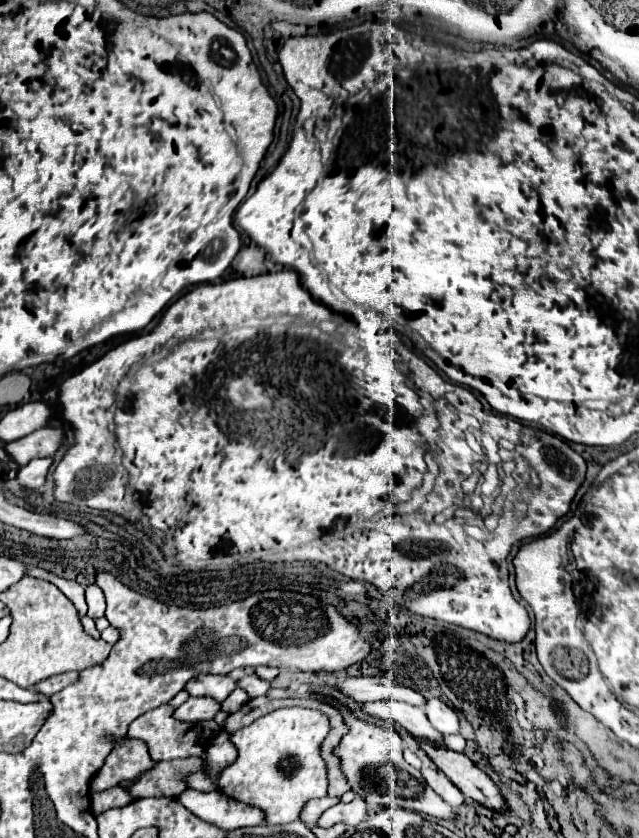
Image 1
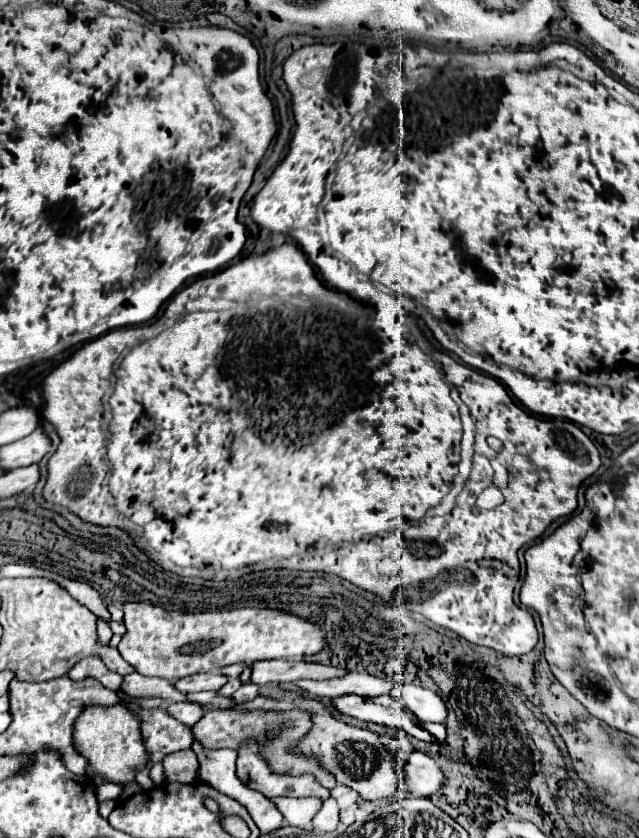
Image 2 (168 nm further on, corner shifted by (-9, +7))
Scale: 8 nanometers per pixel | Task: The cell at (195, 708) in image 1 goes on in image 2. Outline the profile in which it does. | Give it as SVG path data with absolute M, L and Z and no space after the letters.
M171 703L171 705L167 707L167 711L169 711L177 721L181 721L181 723L185 723L185 725L189 725L189 727L193 727L193 725L205 715L203 707L197 705L197 703Z

